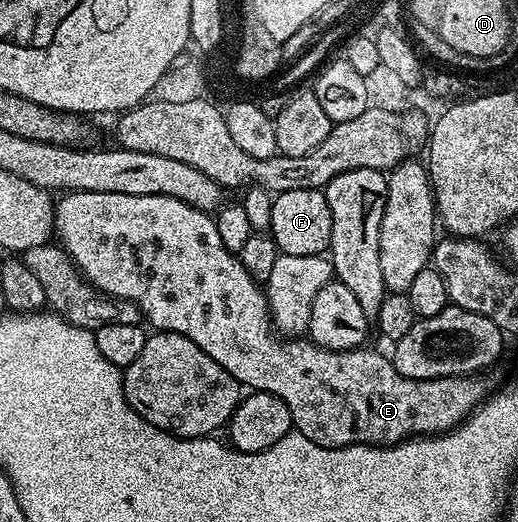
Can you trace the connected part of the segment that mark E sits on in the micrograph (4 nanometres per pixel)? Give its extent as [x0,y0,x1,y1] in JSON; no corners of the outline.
[54,192,487,448]

